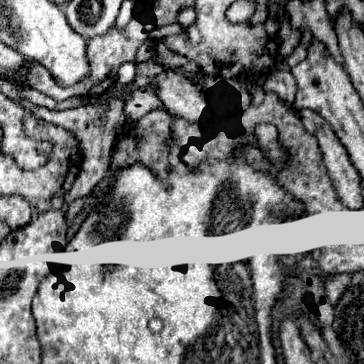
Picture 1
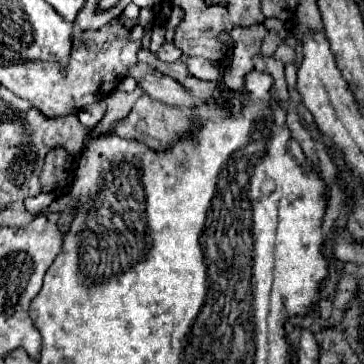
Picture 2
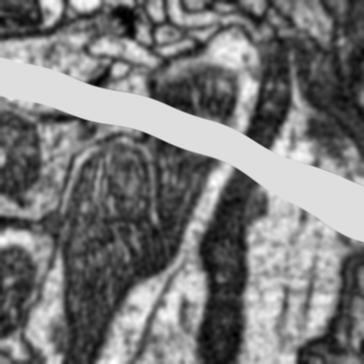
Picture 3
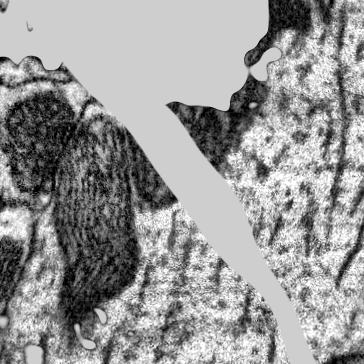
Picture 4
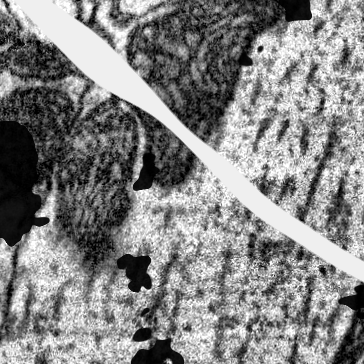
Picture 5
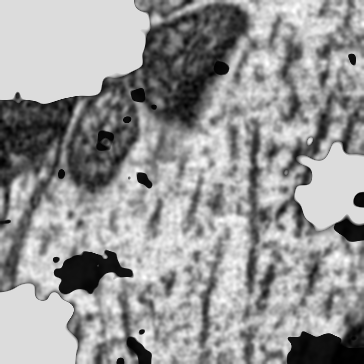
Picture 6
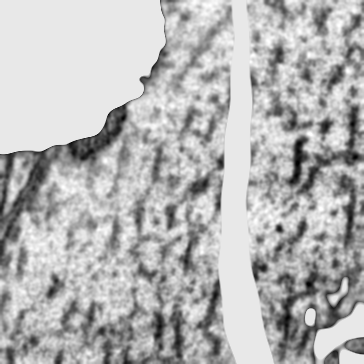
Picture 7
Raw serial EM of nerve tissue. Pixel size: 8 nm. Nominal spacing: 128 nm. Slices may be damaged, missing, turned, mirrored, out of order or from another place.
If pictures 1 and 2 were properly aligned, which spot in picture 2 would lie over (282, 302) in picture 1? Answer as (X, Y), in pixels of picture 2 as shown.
(281, 290)

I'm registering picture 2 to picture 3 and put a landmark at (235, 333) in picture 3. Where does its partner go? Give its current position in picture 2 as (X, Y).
(237, 326)

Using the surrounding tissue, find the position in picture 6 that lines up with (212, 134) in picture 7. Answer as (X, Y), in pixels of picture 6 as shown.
(223, 133)

